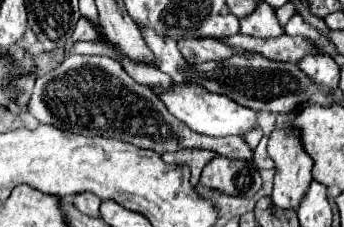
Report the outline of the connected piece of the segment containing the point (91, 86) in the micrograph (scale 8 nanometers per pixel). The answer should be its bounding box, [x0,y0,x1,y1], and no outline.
[28,52,252,160]

